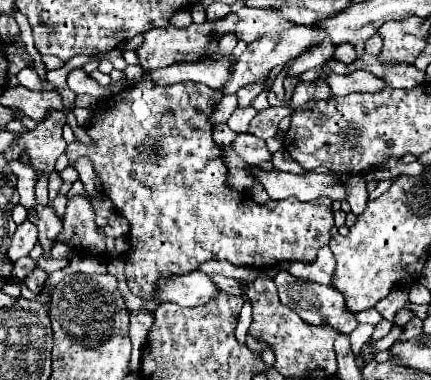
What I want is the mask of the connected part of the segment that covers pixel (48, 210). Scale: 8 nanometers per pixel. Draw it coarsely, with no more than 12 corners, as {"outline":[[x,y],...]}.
{"outline":[[34,205],[28,219],[38,227],[44,257],[50,257],[62,219],[52,205]]}

